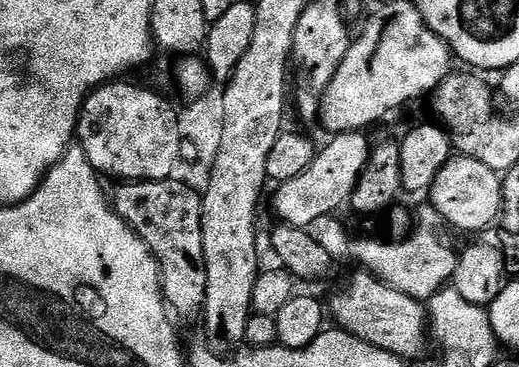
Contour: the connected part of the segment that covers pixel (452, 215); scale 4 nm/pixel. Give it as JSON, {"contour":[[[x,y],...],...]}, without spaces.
{"contour":[[[451,156],[448,163],[436,175],[428,191],[429,204],[442,217],[443,222],[454,229],[463,229],[466,233],[478,233],[499,220],[502,211],[503,178],[492,167],[484,167],[471,157]]]}

